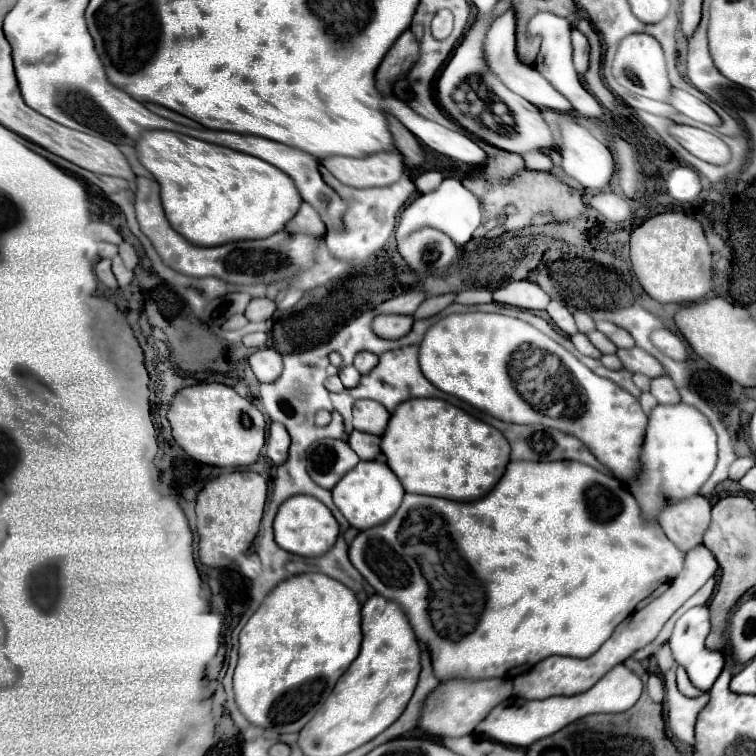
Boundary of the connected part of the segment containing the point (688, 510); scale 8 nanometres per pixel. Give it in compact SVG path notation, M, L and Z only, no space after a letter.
M702 495L668 501L658 513L658 523L668 539L686 553L702 543L702 535L710 525L710 509L708 499Z

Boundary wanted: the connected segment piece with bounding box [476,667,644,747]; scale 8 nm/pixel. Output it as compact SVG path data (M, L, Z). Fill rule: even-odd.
M614 667L606 679L600 679L596 687L574 697L548 697L544 701L524 701L522 705L498 705L488 719L476 727L476 734L482 734L500 743L514 747L530 747L532 743L550 737L564 729L566 725L594 713L620 713L630 709L642 695L644 685L632 683L632 671L628 667Z

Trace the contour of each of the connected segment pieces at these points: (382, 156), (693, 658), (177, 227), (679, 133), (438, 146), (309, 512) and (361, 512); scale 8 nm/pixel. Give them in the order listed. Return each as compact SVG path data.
M382 151L366 159L332 157L322 163L344 185L350 187L386 187L404 175L404 159L396 151Z
M694 607L688 611L688 623L678 623L678 653L674 653L674 659L678 665L682 665L690 677L690 681L702 689L708 691L718 675L724 669L724 653L714 653L706 649L706 637L710 633L710 611L708 607Z
M146 131L136 143L136 153L160 183L162 205L172 229L192 245L212 247L274 235L302 203L288 175L258 157L228 147L172 131Z
M670 127L670 135L678 139L682 147L686 147L692 155L700 157L702 161L708 161L712 165L726 165L732 157L730 147L724 143L722 137L708 133L704 129L694 129L694 127Z
M410 105L396 107L396 111L388 111L388 115L396 117L408 131L412 131L432 151L442 153L458 163L484 165L488 159L486 151L478 143L474 143L468 135L426 119L424 115L412 111Z
M298 495L290 497L280 505L280 511L274 519L274 541L288 553L300 557L320 557L332 549L338 539L338 523L330 509L314 497Z
M377 460L360 461L352 471L348 471L338 481L338 485L332 489L332 495L334 495L334 505L346 517L346 521L362 531L388 521L396 513L404 497L404 487L400 485L400 481L386 463Z

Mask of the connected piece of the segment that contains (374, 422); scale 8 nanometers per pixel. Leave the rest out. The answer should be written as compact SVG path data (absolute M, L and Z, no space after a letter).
M356 401L354 403L354 429L356 431L368 431L368 429L386 429L390 419L390 413L386 411L384 405L376 401Z

